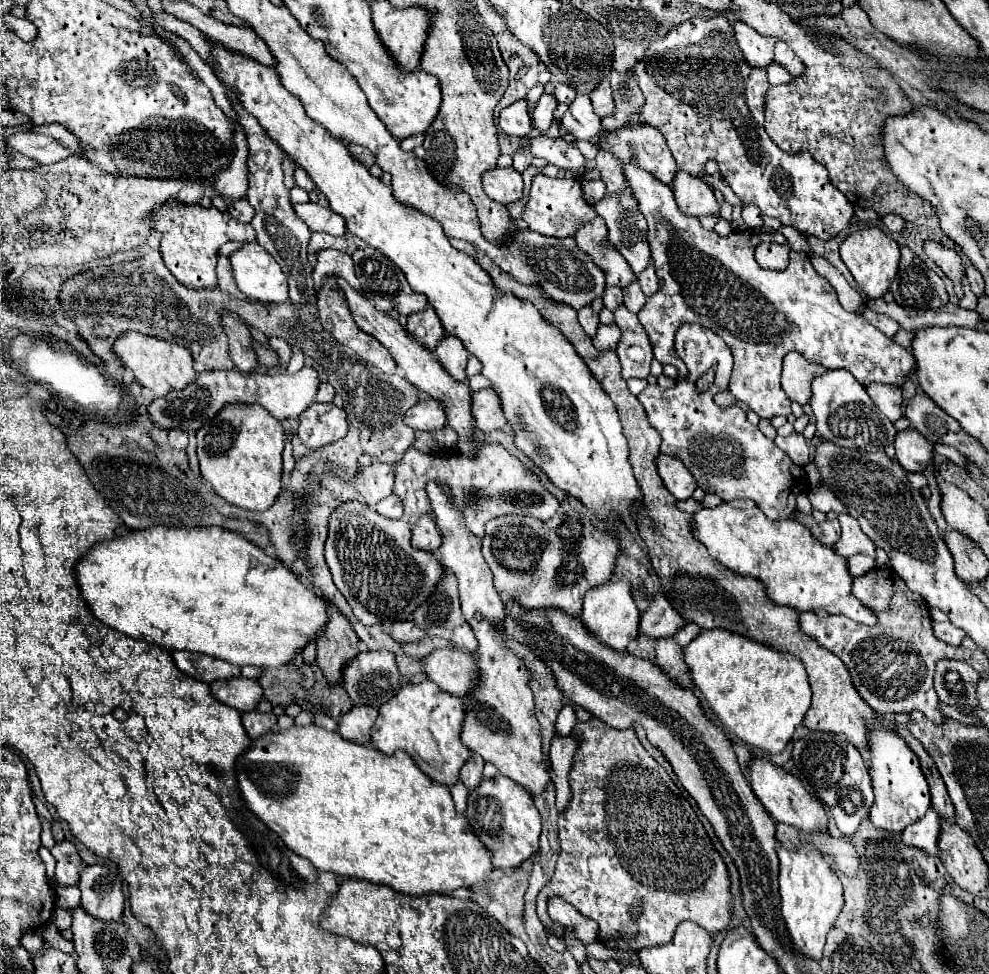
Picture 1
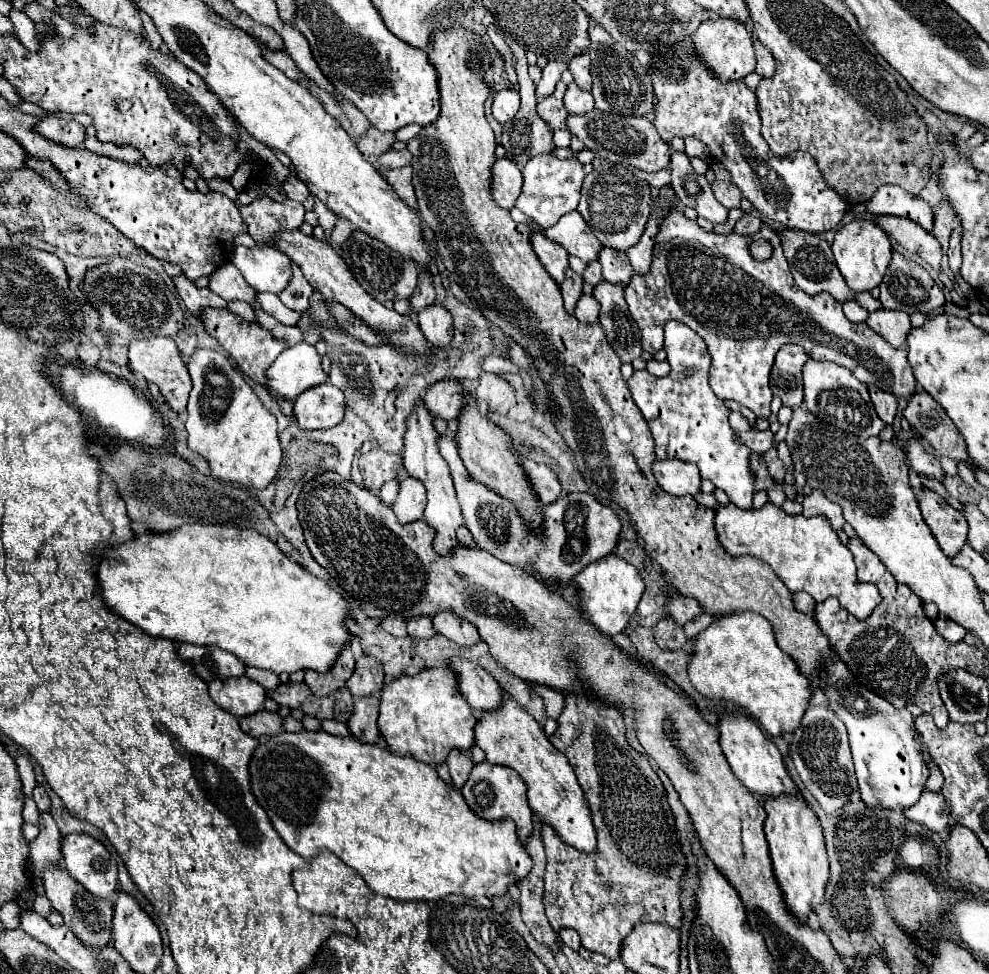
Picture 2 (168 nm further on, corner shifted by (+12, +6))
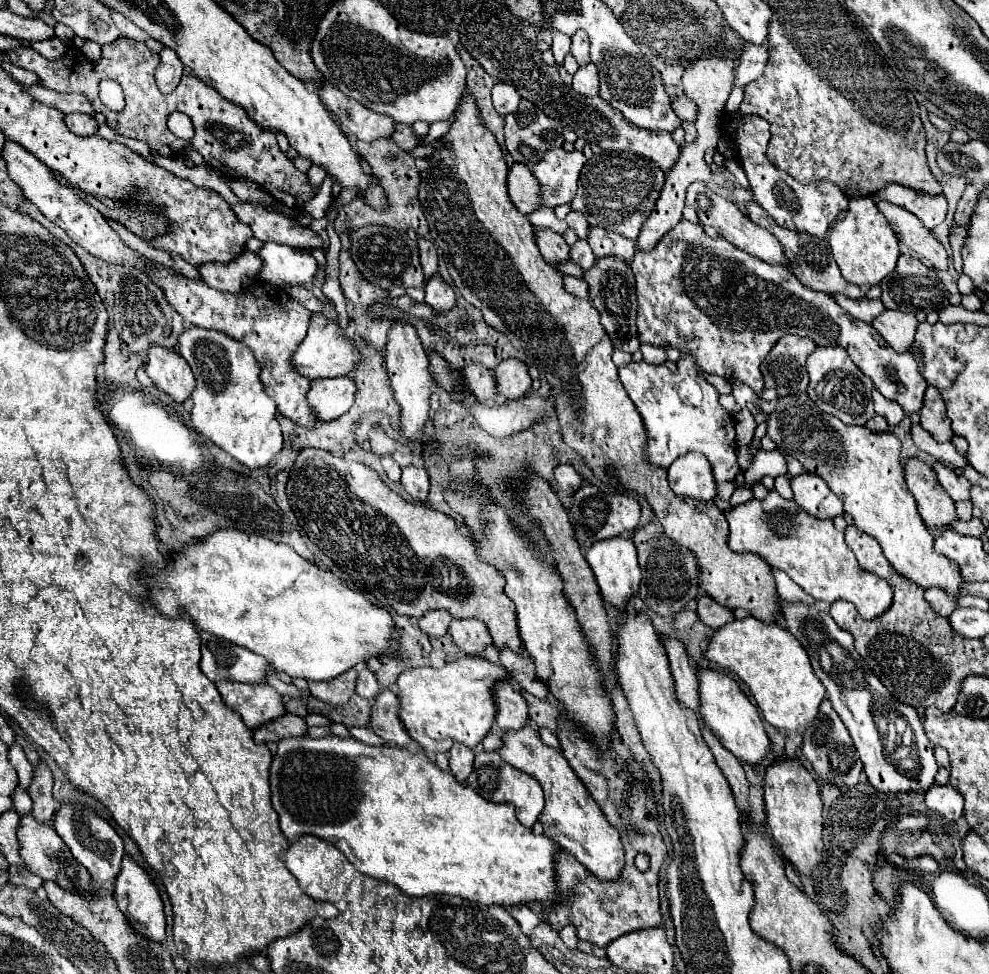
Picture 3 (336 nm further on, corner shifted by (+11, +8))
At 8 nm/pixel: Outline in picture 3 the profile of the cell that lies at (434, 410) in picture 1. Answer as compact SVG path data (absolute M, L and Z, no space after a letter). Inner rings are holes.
M468 365L466 369L460 371L464 375L466 387L472 391L472 395L478 401L488 401L488 399L496 399L498 391L496 391L496 381L494 381L494 373L482 365Z

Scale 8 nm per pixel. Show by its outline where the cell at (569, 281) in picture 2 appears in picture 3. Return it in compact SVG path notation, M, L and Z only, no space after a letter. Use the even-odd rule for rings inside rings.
M534 229L534 241L536 241L540 253L544 255L544 259L548 263L552 263L554 267L558 265L558 261L568 259L570 247L566 245L566 241L560 233L554 233L552 229Z

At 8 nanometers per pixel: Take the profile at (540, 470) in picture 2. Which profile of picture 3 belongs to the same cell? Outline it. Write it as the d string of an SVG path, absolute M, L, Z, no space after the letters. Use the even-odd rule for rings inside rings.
M558 465L554 475L556 475L556 481L558 481L558 487L562 491L570 493L570 495L574 495L584 483L584 477L572 465Z

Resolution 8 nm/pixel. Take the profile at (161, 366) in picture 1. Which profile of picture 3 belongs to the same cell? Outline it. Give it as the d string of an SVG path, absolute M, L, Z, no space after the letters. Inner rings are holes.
M152 345L148 349L146 375L176 403L190 399L196 383L190 365L176 351Z

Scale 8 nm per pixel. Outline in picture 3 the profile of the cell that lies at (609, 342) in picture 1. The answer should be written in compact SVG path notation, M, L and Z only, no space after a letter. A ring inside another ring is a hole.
M564 275L564 287L566 287L572 295L576 295L576 297L580 297L580 299L588 299L588 285L584 283L584 279Z

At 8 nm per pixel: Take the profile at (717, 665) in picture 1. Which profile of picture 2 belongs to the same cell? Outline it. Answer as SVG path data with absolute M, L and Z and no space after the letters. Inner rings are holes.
M755 613L717 617L695 637L695 651L687 671L701 695L715 703L737 705L771 737L793 733L811 699L809 681L799 673L795 661L777 647L771 623Z

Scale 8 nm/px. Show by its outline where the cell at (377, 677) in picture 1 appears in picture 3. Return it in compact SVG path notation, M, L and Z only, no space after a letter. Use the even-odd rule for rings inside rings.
M362 669L358 673L358 683L356 683L356 693L364 699L374 699L378 693L380 693L380 687L378 687L378 681L376 681L376 675L370 671L370 669Z

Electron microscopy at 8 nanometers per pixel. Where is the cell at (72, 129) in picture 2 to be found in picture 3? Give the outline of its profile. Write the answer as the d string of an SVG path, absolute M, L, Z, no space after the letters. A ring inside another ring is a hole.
M70 113L64 117L64 123L72 133L82 135L82 137L94 135L98 131L96 119L92 115L84 115L84 113Z

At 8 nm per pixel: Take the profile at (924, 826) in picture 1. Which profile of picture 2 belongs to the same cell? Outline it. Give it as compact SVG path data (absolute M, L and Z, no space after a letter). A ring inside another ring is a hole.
M925 791L913 807L903 811L903 815L909 821L923 825L931 833L941 833L949 825L949 805L941 793Z

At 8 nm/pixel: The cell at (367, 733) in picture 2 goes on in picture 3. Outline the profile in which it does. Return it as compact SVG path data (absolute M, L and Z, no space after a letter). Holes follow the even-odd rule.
M380 691L380 695L374 699L374 705L372 705L370 729L376 735L380 735L386 743L406 747L412 739L408 739L408 733L400 723L398 711L400 711L398 697L392 691Z

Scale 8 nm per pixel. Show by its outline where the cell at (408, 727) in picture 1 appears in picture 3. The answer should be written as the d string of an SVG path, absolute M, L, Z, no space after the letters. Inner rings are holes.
M480 655L458 657L442 669L408 669L398 677L400 719L408 729L408 735L420 743L426 753L450 751L454 743L474 749L494 725L496 703L492 691L504 677L508 677L508 671L502 665Z

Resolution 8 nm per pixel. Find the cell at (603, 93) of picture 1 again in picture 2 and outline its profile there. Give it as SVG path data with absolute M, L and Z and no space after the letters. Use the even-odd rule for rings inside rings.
M583 53L579 57L573 57L571 63L569 63L569 71L573 73L575 77L575 83L581 87L581 89L587 89L591 91L591 60L588 53Z

